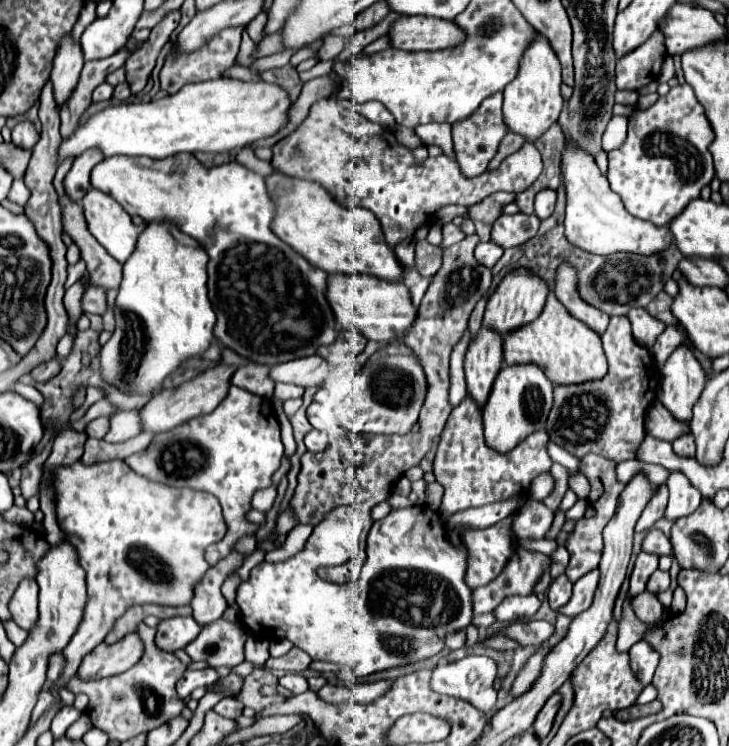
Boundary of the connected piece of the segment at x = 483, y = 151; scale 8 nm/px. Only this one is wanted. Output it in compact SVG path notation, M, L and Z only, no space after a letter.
M497 92L497 94L489 96L487 100L483 100L481 106L469 118L459 120L459 122L453 124L455 158L457 158L459 168L463 170L463 176L467 176L467 178L479 176L479 174L483 174L487 170L487 164L497 154L499 142L507 134L507 126L503 122L503 114L501 114L501 104L503 104L503 94Z

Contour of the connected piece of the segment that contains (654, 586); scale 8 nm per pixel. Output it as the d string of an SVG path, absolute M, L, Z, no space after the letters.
M655 570L647 582L647 590L649 592L659 592L659 590L667 590L669 588L669 572L663 570Z

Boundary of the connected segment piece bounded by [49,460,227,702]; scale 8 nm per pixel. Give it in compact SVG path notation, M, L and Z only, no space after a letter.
M81 460L69 466L57 466L51 472L51 482L55 488L55 514L59 528L75 548L79 564L87 574L87 606L85 616L63 650L65 668L63 676L53 682L49 690L55 702L61 702L59 690L67 686L67 680L77 672L83 656L103 642L107 632L129 606L135 604L161 604L161 606L185 606L193 596L193 584L209 570L203 554L209 544L219 542L225 536L225 520L221 516L221 506L215 496L207 492L195 492L191 488L171 488L159 482L151 482L135 474L123 460L109 460L97 464L83 464Z

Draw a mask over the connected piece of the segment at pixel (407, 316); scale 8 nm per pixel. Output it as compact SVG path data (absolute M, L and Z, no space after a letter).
M327 276L327 300L341 328L353 328L369 340L399 340L415 322L417 310L411 304L409 290L403 282L375 280L375 276Z

